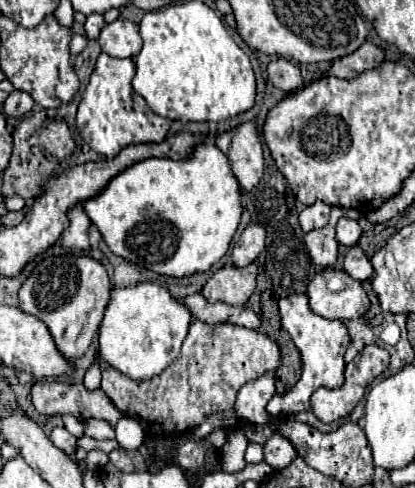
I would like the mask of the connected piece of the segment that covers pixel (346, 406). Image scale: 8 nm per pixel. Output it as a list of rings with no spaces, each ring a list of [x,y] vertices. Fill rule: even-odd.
[[[367,345],[351,363],[347,363],[347,367],[345,367],[345,385],[343,387],[339,387],[339,389],[325,389],[325,387],[321,387],[321,389],[317,389],[313,393],[311,405],[313,405],[313,413],[317,415],[317,419],[323,421],[323,423],[333,423],[333,421],[339,421],[339,419],[351,415],[355,405],[365,395],[367,385],[375,377],[379,377],[387,367],[389,367],[389,353],[387,353],[387,349],[383,349],[379,345]]]

